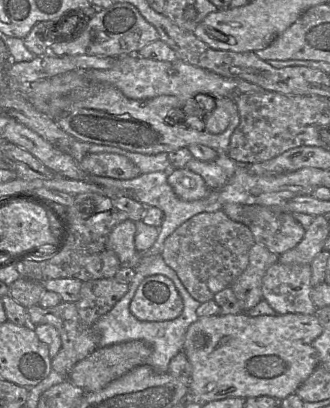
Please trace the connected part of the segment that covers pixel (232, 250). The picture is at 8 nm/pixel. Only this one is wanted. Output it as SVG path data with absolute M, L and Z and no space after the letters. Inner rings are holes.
M220 210L197 214L181 224L166 238L161 256L165 263L175 271L189 294L199 303L204 303L214 297L214 293L207 286L207 280L210 277L216 277L222 279L228 287L247 268L249 252L255 243L254 237L246 225L231 220Z

